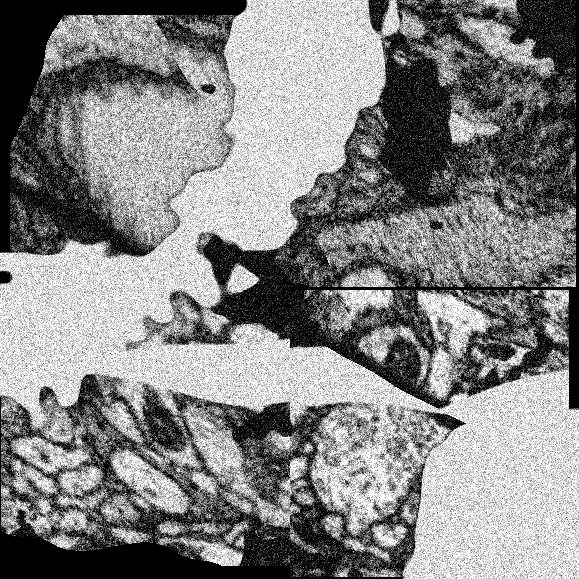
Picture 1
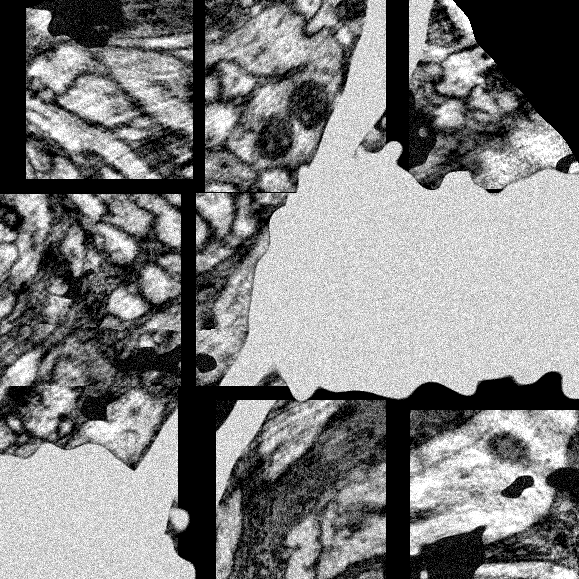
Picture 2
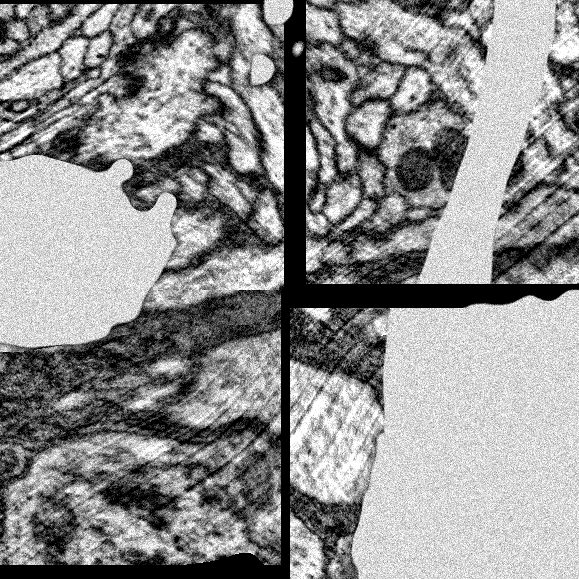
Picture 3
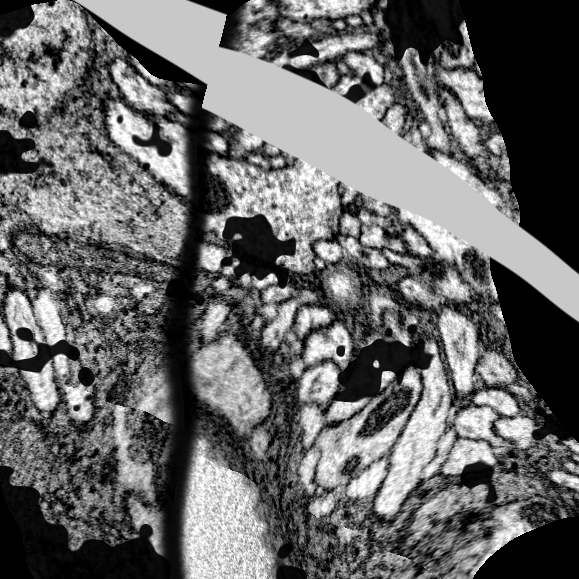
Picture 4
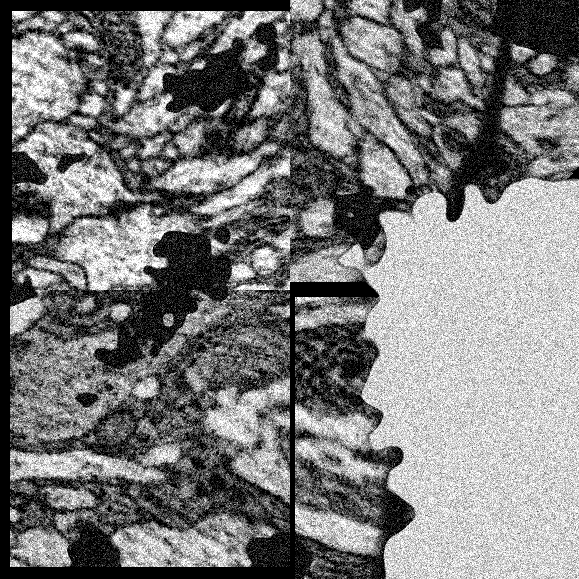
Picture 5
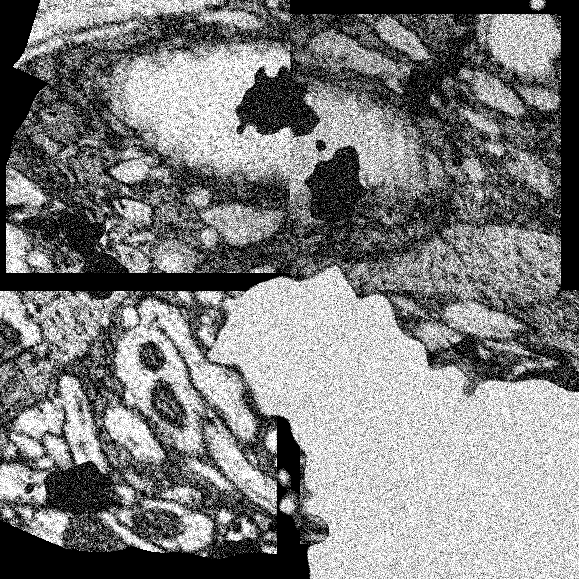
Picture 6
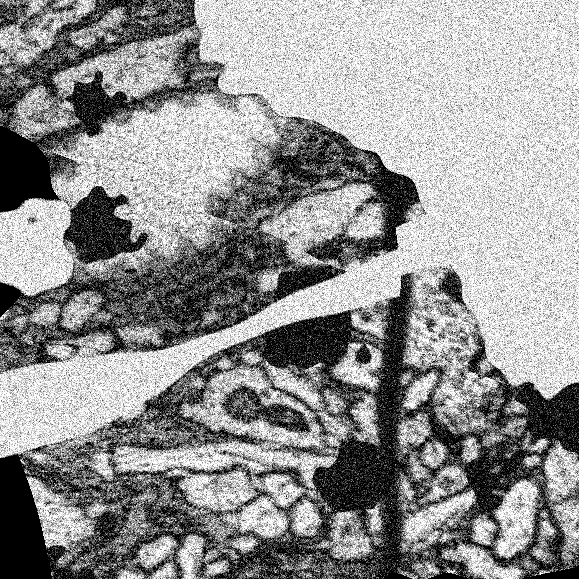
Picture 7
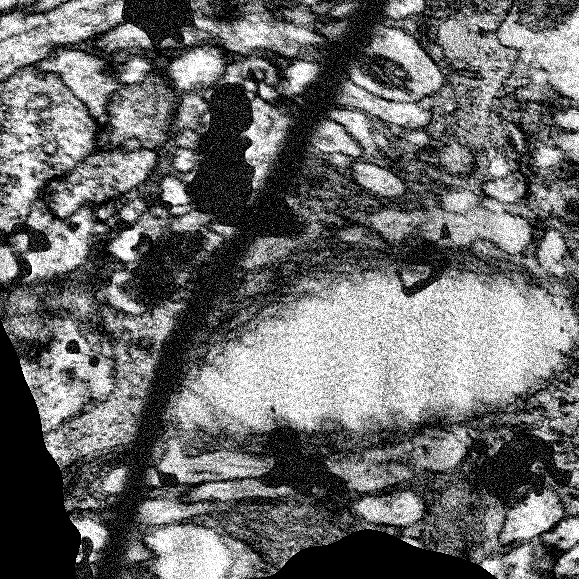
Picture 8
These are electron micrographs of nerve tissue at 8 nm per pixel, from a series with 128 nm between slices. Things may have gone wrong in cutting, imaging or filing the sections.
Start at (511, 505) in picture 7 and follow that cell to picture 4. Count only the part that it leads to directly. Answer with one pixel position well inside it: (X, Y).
(478, 97)

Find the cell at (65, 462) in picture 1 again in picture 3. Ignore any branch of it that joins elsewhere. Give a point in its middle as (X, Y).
(368, 122)

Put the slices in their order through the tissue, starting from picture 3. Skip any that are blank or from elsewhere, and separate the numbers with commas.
3, 2, 5, 7, 4, 1, 6, 8

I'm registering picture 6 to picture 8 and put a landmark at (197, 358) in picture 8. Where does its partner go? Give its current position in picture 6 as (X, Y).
(424, 218)

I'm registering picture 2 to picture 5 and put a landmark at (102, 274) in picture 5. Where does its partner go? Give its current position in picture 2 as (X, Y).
(41, 433)

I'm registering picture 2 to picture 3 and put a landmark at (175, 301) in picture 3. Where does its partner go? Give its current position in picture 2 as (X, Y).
(289, 466)

